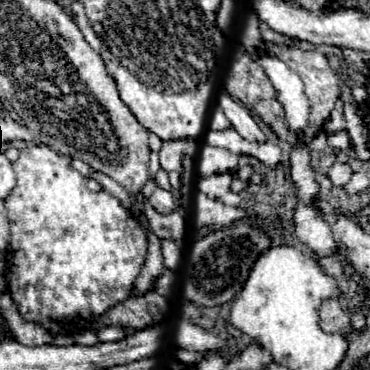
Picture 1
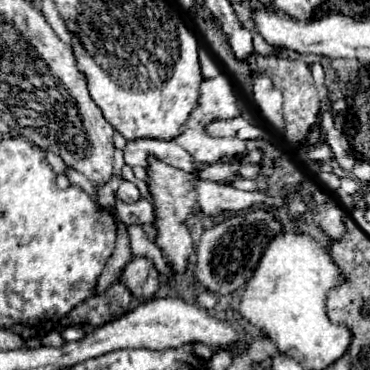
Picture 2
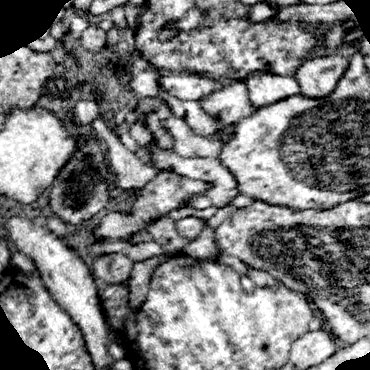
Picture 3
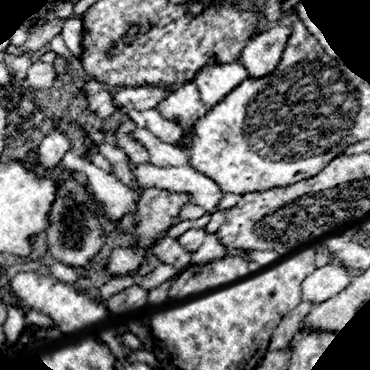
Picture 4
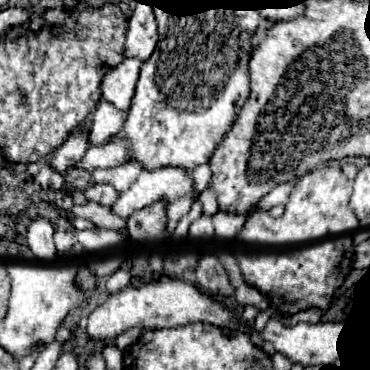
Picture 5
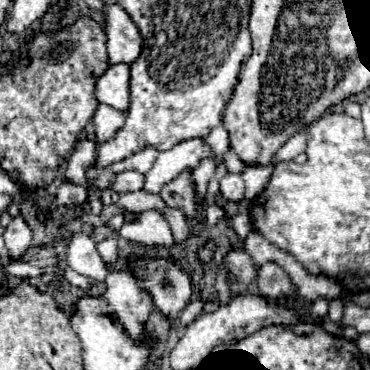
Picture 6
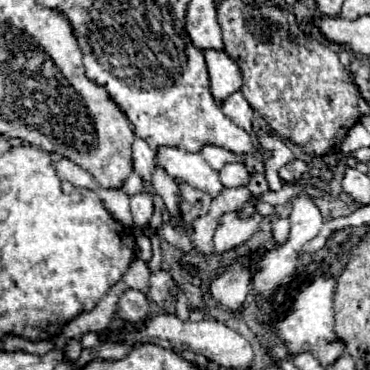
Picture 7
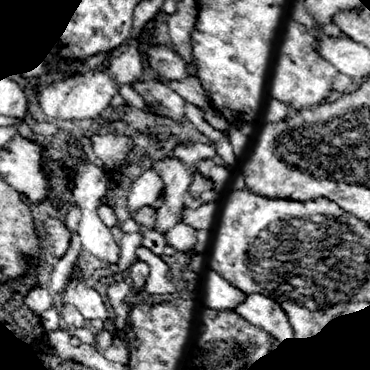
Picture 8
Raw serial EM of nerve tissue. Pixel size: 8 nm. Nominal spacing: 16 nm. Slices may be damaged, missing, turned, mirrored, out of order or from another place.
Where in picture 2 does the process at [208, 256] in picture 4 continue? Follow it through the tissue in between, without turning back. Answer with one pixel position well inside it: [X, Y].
[105, 194]

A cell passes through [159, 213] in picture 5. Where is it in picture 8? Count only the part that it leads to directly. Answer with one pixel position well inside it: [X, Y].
[199, 192]

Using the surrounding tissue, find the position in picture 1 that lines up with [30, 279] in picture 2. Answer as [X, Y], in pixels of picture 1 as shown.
[63, 275]

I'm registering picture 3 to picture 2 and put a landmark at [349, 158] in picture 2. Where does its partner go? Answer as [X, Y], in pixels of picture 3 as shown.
[101, 0]

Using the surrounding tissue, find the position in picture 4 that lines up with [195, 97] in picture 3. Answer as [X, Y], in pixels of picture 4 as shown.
[152, 105]

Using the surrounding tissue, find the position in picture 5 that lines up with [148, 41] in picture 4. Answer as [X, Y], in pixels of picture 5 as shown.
[40, 93]

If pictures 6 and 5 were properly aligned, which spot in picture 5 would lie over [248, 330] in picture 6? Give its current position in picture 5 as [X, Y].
[172, 321]

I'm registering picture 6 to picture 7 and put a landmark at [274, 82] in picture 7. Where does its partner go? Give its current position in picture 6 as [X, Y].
[59, 101]

